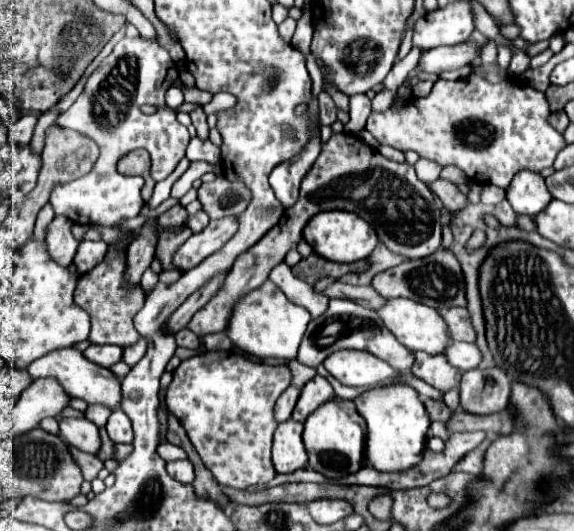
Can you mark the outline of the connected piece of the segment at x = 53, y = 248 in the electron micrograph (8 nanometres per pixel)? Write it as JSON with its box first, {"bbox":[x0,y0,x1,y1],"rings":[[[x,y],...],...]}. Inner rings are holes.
{"bbox":[47,219,77,267],"rings":[[[53,219],[47,227],[47,253],[53,261],[57,261],[63,267],[69,267],[73,261],[73,255],[77,251],[77,241],[71,235],[71,221],[69,219]]]}

